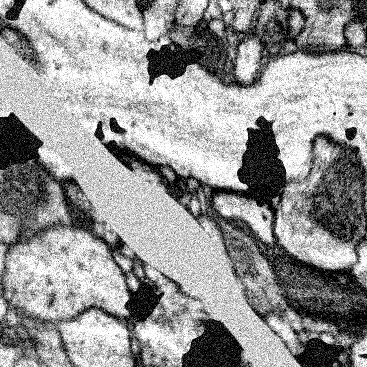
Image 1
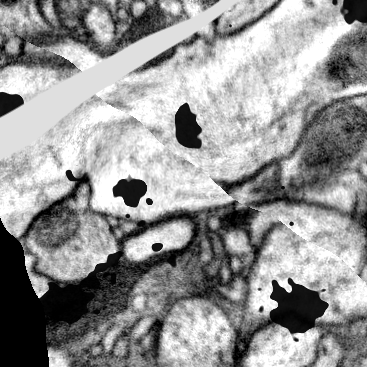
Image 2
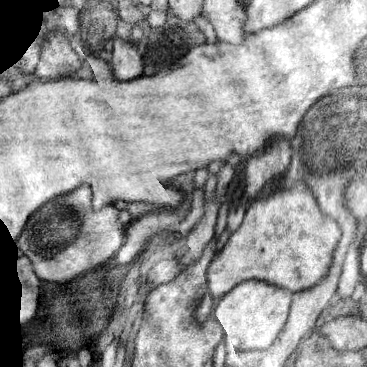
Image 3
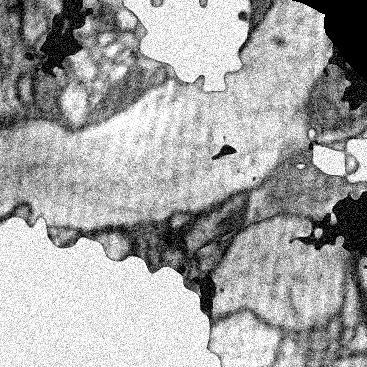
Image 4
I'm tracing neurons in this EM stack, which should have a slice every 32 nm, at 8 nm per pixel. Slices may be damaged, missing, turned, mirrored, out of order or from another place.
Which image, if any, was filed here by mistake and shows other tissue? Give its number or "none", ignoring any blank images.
none

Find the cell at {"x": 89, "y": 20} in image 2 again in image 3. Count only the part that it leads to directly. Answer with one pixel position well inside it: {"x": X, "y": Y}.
{"x": 128, "y": 64}

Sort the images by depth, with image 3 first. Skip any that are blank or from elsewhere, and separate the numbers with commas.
3, 1, 4, 2

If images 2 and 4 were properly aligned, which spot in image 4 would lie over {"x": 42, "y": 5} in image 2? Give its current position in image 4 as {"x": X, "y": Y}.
{"x": 21, "y": 88}

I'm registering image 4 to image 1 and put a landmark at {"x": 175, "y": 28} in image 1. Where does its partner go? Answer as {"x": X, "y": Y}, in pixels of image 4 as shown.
{"x": 160, "y": 71}

